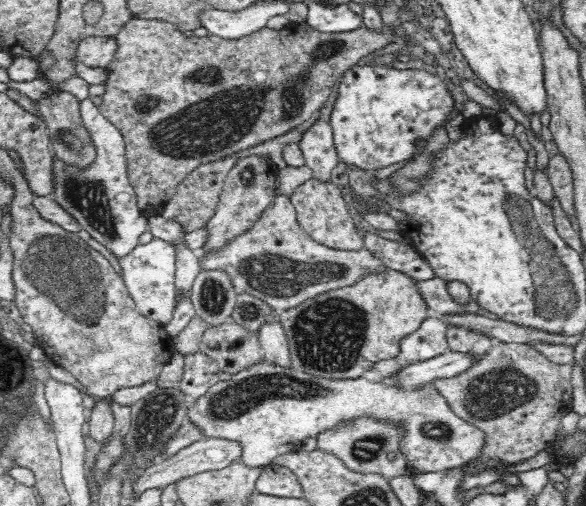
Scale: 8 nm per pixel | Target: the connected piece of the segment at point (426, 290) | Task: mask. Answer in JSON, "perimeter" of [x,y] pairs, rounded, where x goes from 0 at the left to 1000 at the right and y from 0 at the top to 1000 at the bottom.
{"perimeter":[[[742,545],[739,551],[725,555],[710,555],[713,573],[722,591],[729,597],[730,613],[735,621],[805,621],[817,619],[823,611],[809,591],[800,591],[797,599],[787,601],[773,591],[766,581],[765,559],[761,551]]]}

